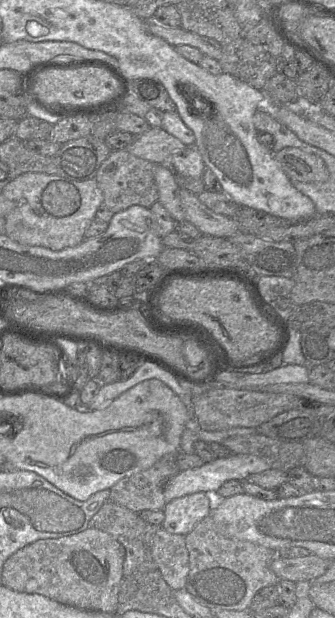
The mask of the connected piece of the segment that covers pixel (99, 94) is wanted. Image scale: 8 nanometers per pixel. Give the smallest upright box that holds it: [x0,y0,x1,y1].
[33,67,124,108]

